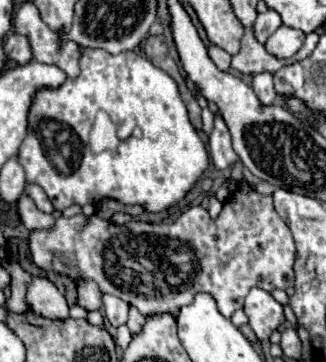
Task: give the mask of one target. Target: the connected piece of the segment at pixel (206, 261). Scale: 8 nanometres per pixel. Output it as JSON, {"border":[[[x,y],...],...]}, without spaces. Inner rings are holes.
{"border":[[[248,181],[238,183],[236,193],[232,193],[216,219],[200,205],[186,209],[172,223],[142,223],[132,221],[116,225],[98,215],[86,217],[76,215],[72,219],[58,217],[52,229],[30,231],[30,255],[34,265],[44,271],[66,275],[72,281],[92,279],[98,283],[102,293],[110,293],[136,307],[144,317],[170,313],[178,315],[184,305],[190,305],[198,293],[208,293],[218,303],[218,311],[230,319],[234,311],[244,307],[244,299],[252,287],[262,287],[268,291],[288,289],[294,285],[294,261],[296,247],[288,225],[276,215],[272,205],[272,195],[262,195]]]}

